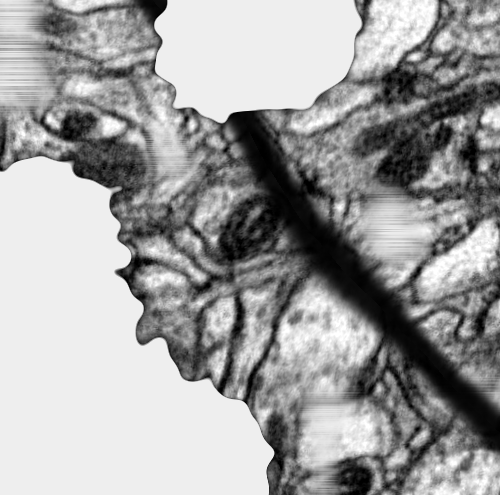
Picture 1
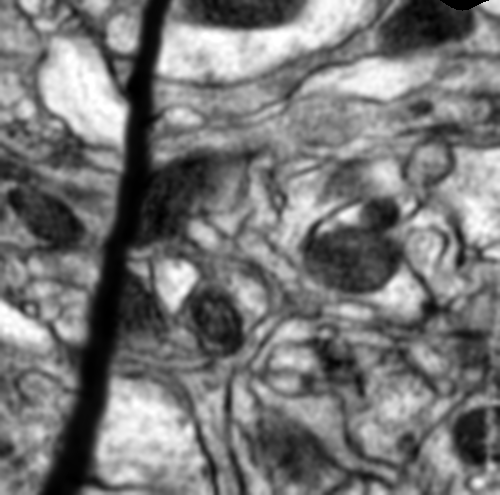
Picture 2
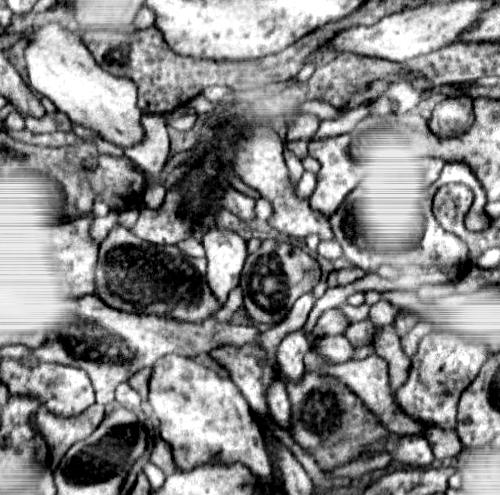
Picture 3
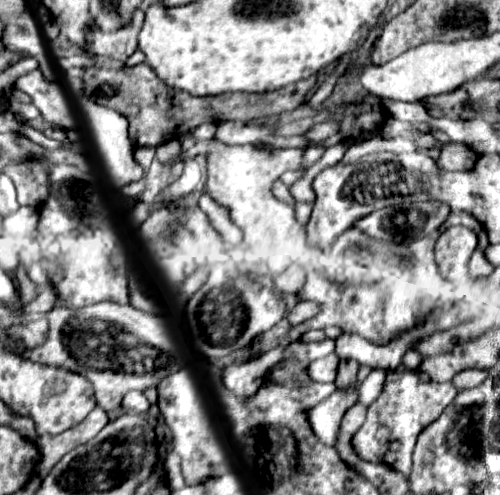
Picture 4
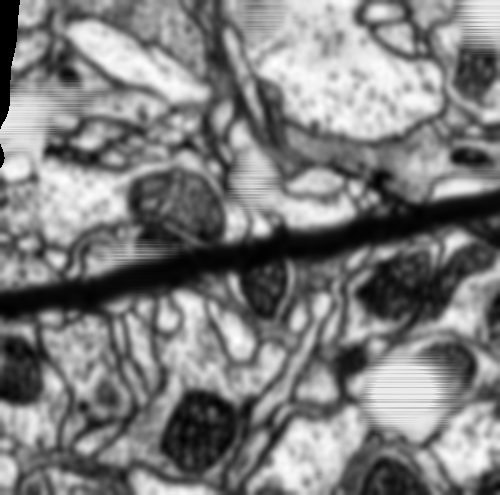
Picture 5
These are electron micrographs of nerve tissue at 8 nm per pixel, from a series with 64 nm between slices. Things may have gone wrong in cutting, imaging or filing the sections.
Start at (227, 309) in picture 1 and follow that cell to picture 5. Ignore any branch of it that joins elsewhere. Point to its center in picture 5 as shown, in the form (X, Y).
(239, 341)

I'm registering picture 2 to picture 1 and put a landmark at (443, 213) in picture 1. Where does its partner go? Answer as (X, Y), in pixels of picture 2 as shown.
(21, 274)

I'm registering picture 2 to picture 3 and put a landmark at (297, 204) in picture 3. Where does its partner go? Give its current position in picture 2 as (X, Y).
(252, 233)

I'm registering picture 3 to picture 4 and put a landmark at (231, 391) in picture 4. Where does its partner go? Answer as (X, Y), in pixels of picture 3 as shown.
(282, 352)

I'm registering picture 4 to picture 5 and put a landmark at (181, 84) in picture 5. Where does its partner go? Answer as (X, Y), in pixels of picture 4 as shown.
(401, 75)

